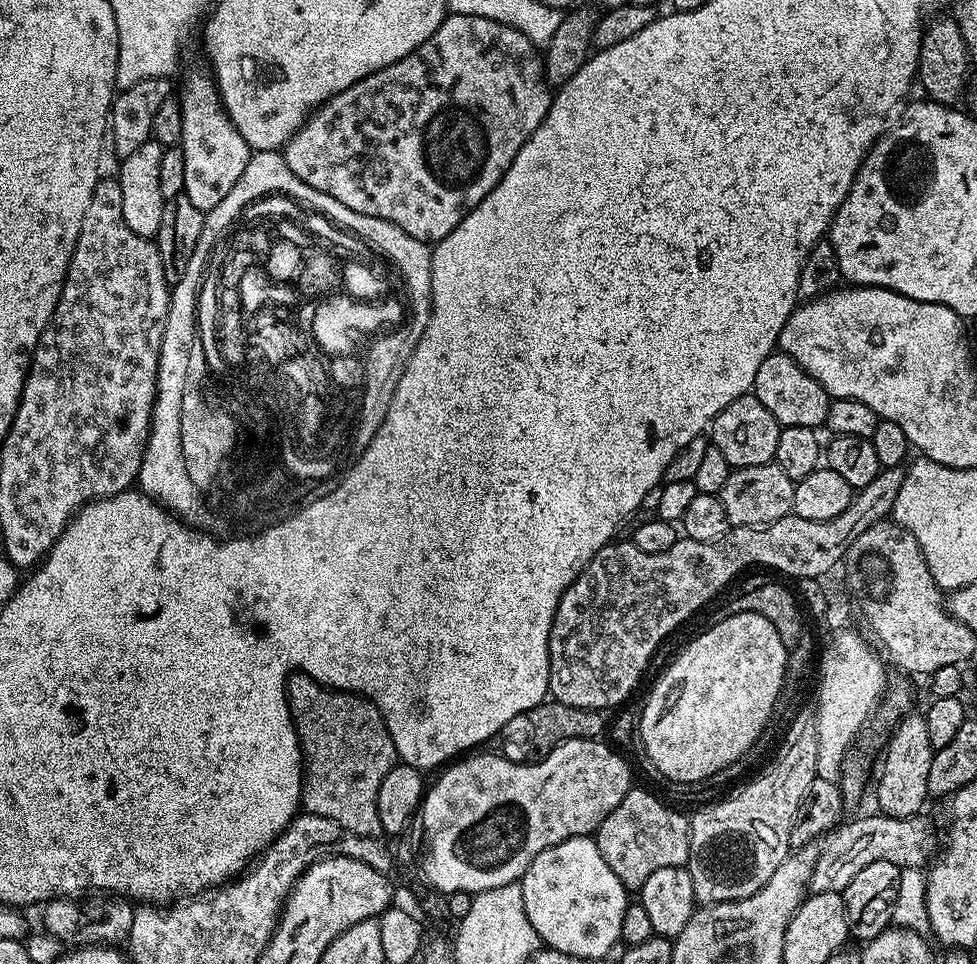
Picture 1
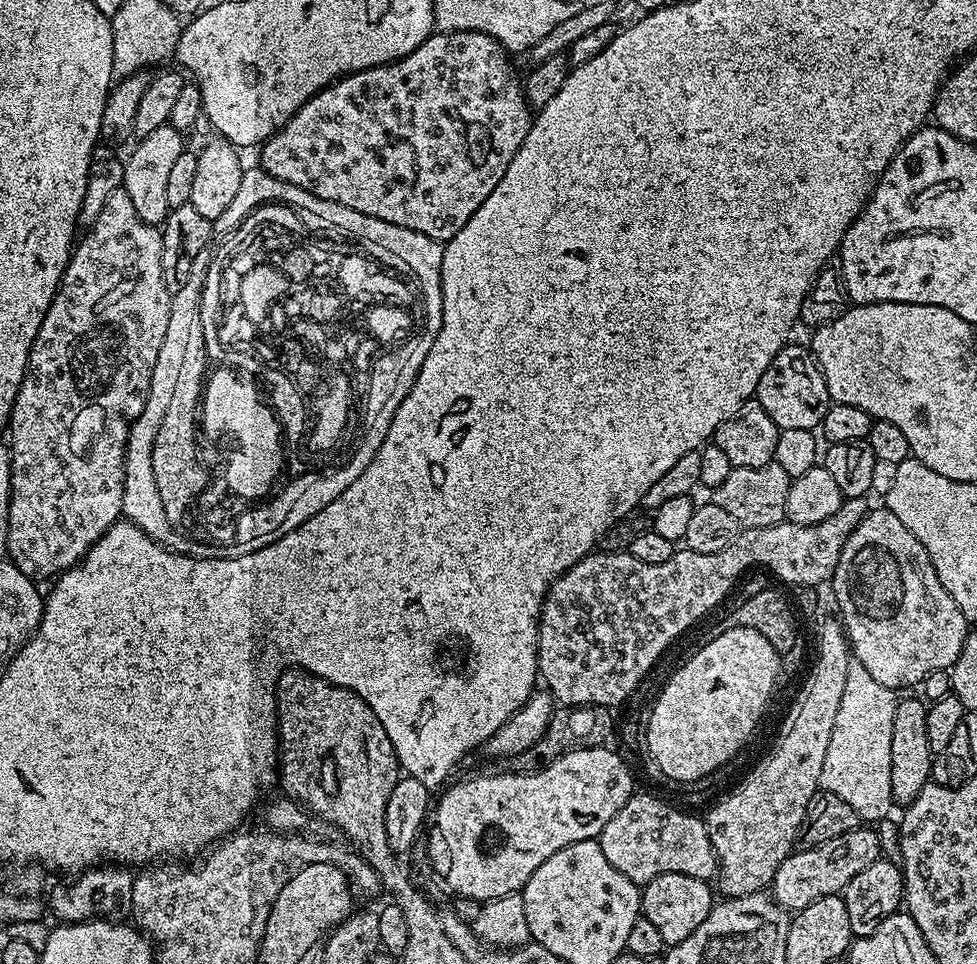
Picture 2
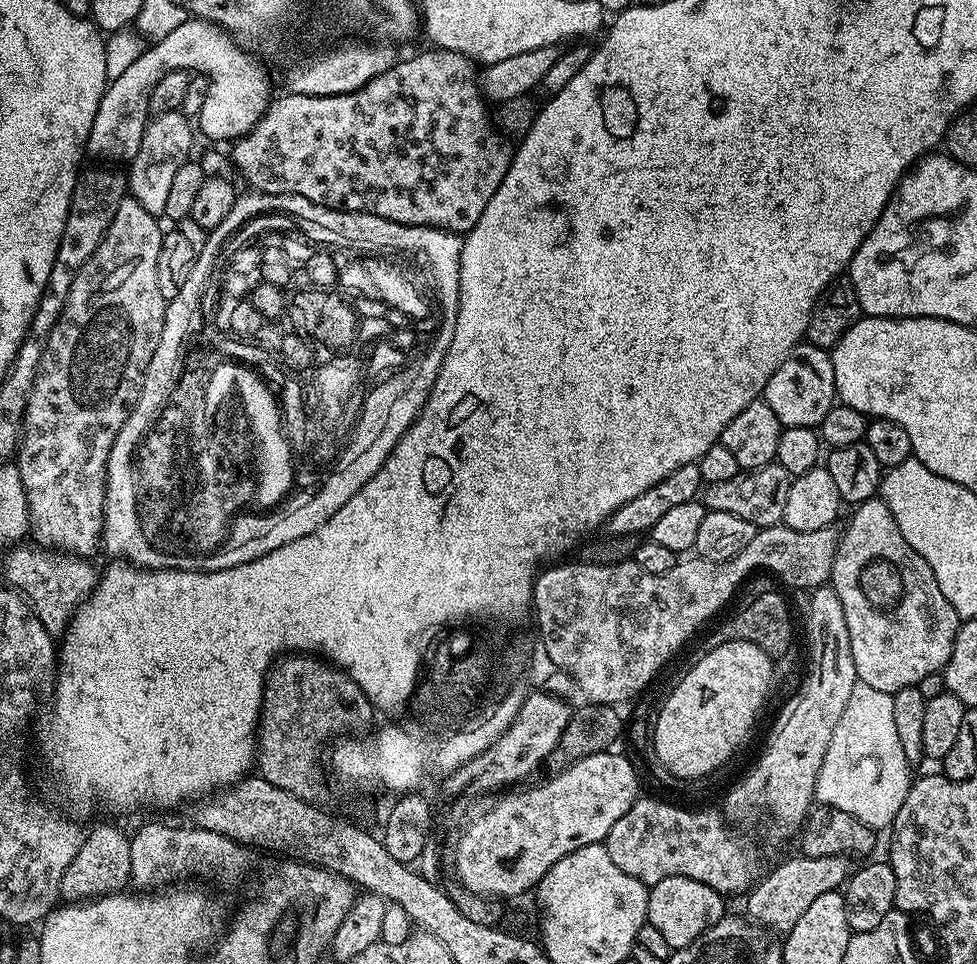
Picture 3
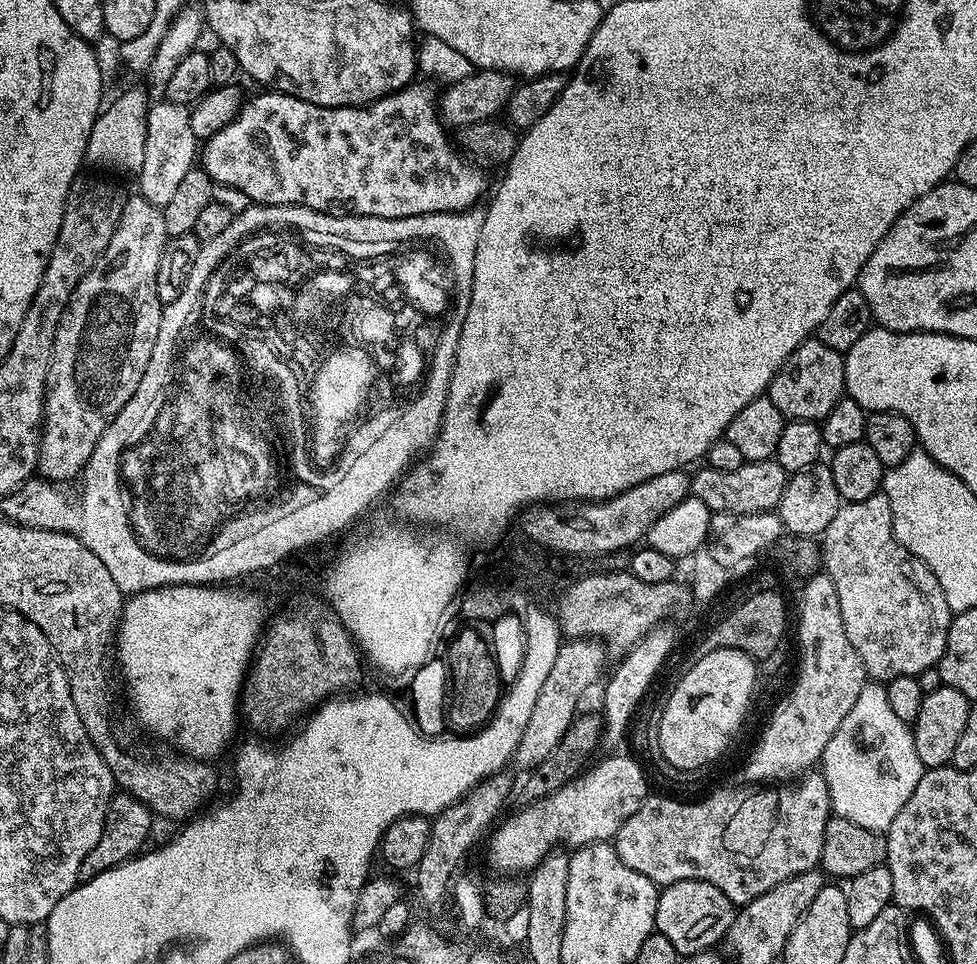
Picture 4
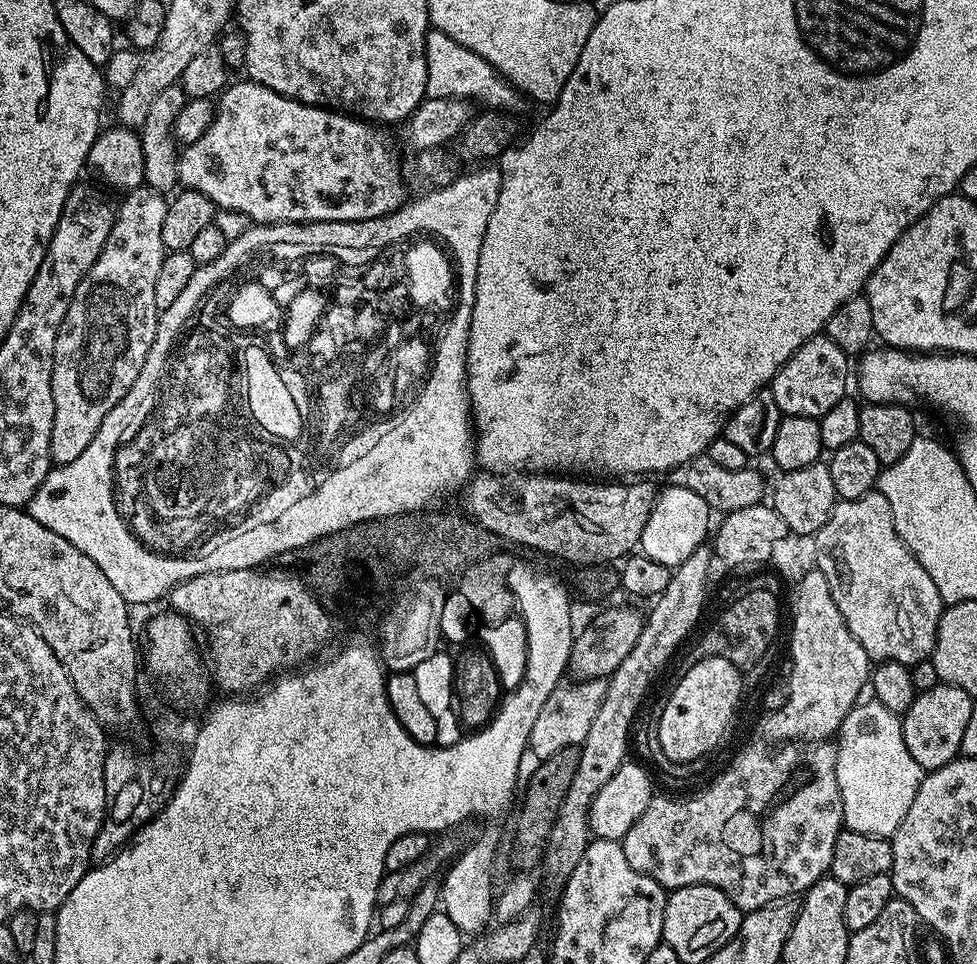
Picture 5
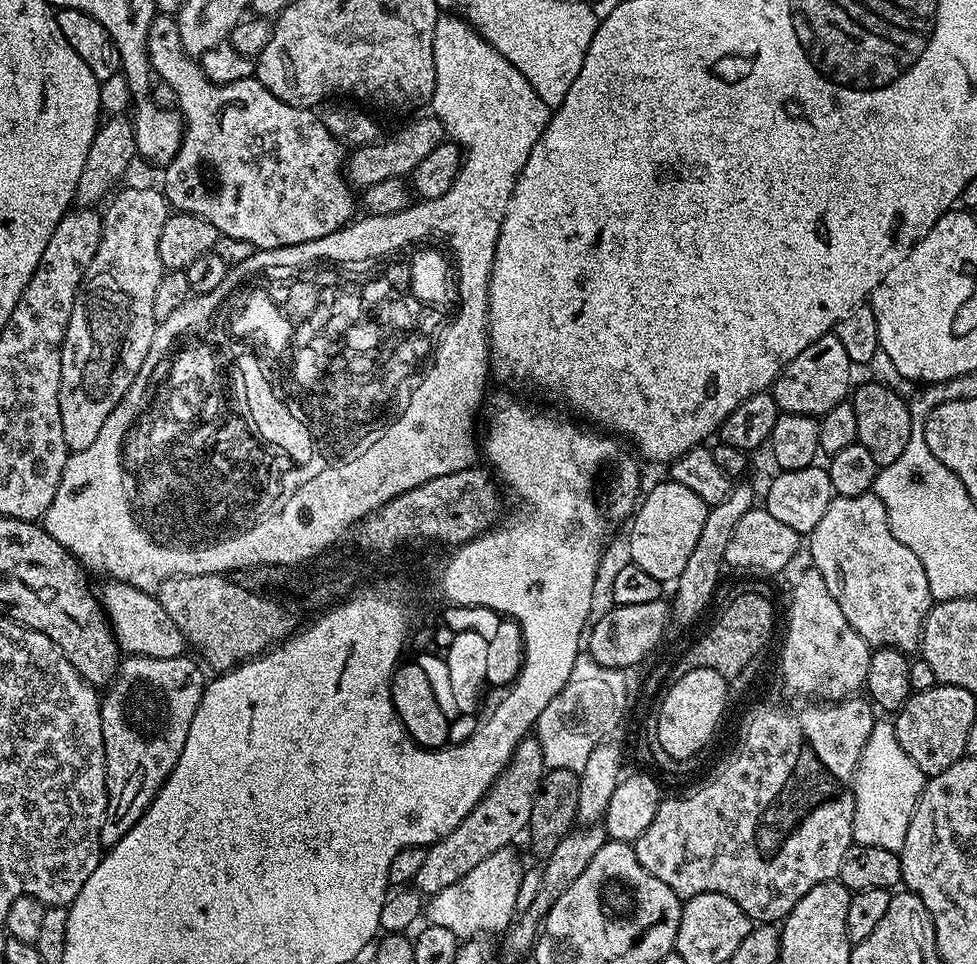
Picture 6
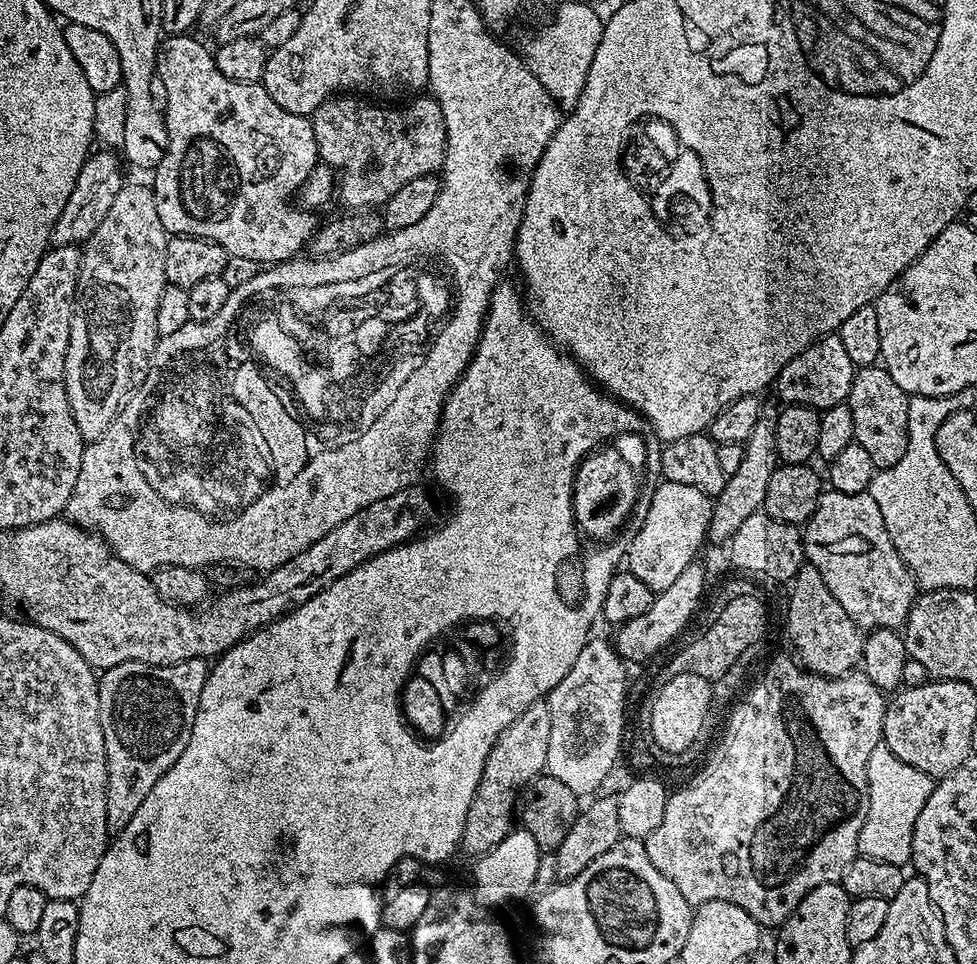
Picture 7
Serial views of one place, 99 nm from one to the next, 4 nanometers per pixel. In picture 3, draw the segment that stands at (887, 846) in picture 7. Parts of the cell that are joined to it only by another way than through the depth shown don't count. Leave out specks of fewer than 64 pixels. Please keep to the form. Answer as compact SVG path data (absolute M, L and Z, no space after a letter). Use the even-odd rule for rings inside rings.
M857 682L854 690L850 690L842 718L838 718L836 734L830 738L830 746L826 746L826 758L822 758L822 770L818 770L816 800L834 810L846 810L846 814L858 818L858 822L874 830L887 829L894 822L898 810L902 810L902 802L906 802L906 794L912 789L912 772L913 765L908 763L902 750L898 730L894 730L892 693L874 690L874 686Z

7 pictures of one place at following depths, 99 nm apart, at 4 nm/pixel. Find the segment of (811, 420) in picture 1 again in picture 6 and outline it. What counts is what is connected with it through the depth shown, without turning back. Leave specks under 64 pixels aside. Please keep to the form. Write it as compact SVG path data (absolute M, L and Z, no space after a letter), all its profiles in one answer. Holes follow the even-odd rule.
M827 334L810 342L810 346L806 346L806 350L798 354L798 358L783 365L770 391L781 412L797 412L819 418L849 399L850 389L853 387L852 371L854 365L842 342L838 342L835 334Z

